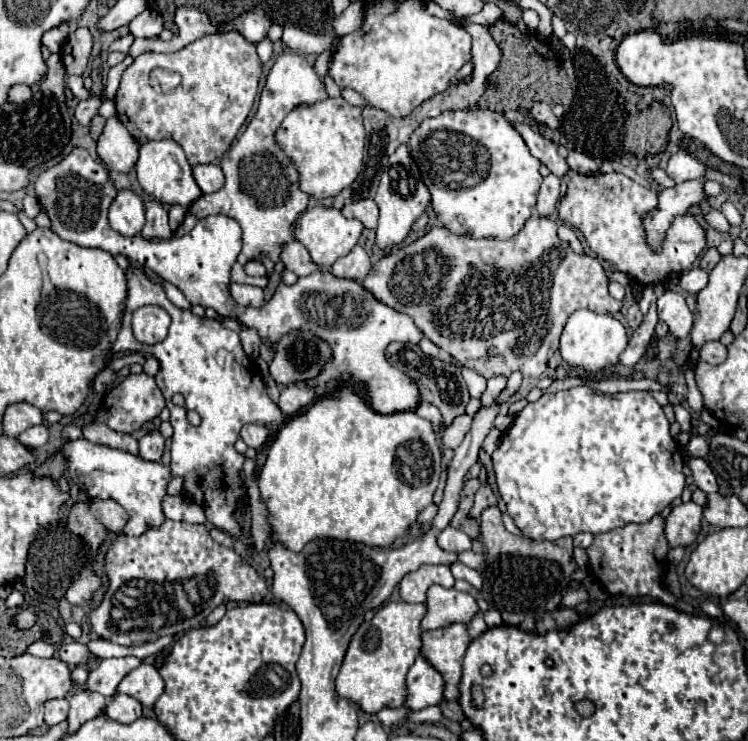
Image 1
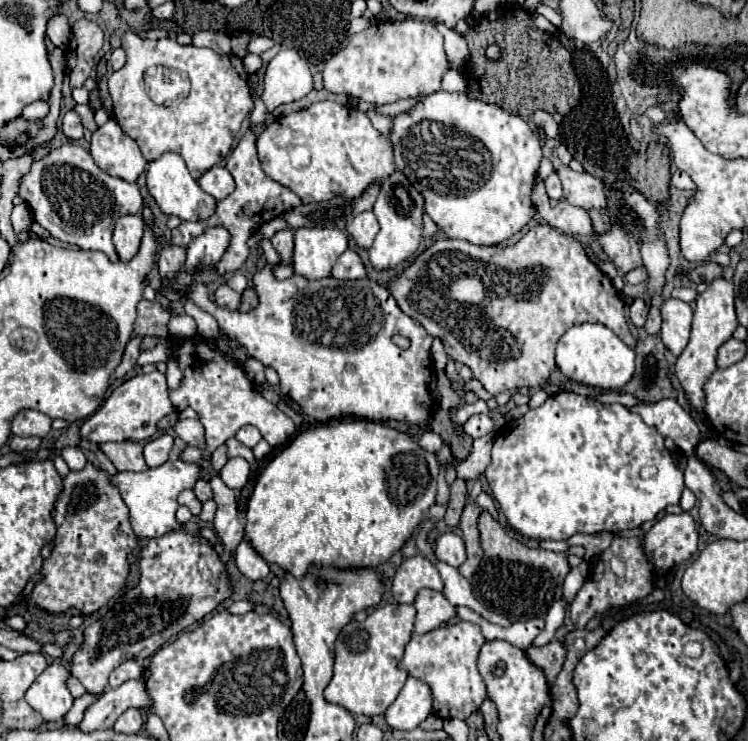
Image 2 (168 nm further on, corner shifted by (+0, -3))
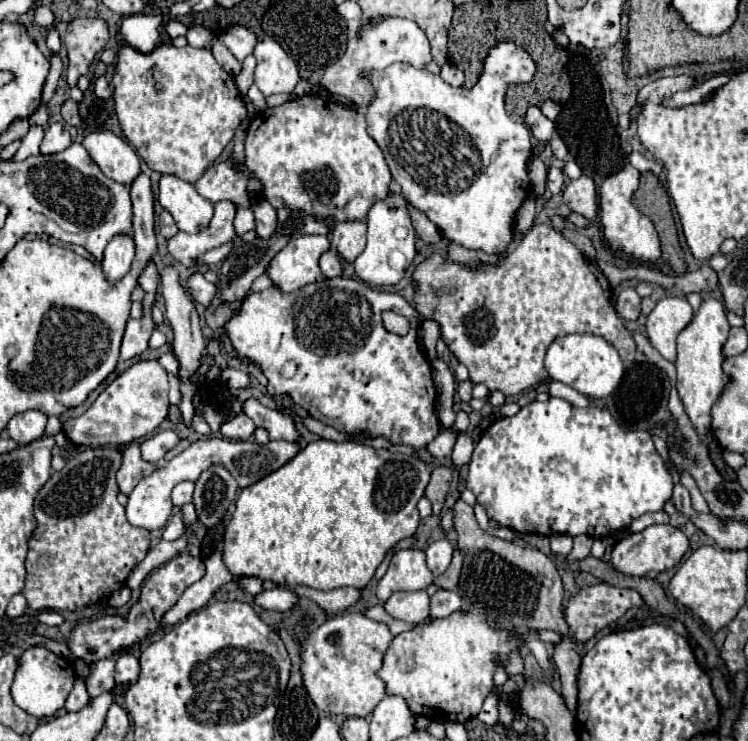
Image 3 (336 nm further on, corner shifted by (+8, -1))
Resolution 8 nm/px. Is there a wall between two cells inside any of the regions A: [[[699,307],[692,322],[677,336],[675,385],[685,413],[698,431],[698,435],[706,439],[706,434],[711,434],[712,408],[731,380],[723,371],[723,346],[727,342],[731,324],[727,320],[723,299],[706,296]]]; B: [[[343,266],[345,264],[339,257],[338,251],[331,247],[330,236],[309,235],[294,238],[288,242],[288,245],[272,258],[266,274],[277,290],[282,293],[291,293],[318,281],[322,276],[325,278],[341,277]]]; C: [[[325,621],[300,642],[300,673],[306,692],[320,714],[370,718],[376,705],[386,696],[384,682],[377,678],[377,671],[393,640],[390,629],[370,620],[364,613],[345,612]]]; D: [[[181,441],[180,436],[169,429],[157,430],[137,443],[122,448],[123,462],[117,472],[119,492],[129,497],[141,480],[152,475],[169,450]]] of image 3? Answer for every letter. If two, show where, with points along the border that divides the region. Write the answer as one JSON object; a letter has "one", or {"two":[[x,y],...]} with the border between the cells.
{"A":"one","B":{"two":[[331,247],[318,261],[319,270],[322,275]]},"C":"one","D":{"two":[[138,442],[141,457],[157,465]]}}

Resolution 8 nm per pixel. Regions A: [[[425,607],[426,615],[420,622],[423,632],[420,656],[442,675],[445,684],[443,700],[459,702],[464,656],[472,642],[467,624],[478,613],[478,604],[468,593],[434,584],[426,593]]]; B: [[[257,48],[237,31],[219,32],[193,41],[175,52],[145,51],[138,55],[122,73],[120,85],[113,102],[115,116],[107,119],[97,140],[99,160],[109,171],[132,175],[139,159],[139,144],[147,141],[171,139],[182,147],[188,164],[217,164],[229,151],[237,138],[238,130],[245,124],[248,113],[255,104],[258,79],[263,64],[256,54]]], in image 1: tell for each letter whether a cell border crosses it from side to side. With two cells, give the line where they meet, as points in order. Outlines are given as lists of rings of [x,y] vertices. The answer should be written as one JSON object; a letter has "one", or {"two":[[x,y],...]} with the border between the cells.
{"A":{"two":[[466,624],[463,622],[451,622],[442,627],[422,631]]},"B":{"two":[[115,115],[125,129],[139,143]]}}

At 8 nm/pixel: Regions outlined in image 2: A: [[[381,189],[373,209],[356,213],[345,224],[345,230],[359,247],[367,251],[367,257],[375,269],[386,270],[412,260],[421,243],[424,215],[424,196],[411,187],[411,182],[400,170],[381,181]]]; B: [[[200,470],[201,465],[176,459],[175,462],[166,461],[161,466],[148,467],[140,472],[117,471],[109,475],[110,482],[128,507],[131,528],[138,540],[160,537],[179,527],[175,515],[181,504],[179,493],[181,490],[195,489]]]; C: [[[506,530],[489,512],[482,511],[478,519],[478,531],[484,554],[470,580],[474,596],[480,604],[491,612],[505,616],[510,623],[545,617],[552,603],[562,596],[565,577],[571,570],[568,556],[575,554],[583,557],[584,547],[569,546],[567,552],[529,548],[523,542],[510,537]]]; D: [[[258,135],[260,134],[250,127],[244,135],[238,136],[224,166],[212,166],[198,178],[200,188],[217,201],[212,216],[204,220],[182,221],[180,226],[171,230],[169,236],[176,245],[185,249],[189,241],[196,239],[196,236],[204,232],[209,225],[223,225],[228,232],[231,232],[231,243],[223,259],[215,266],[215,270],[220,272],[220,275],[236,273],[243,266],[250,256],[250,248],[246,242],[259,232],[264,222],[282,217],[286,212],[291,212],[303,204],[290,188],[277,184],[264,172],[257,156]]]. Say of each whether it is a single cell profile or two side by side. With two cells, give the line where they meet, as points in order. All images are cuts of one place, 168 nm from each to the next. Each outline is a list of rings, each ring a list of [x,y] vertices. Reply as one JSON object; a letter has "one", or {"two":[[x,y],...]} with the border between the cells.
{"A":{"two":[[373,209],[372,211],[378,223],[378,231],[367,251]]},"B":"one","C":"one","D":{"two":[[224,165],[231,175],[234,187],[226,196],[217,201]]}}

